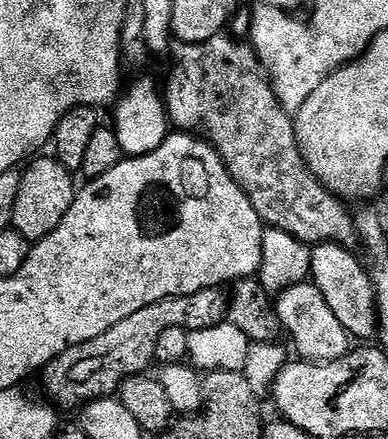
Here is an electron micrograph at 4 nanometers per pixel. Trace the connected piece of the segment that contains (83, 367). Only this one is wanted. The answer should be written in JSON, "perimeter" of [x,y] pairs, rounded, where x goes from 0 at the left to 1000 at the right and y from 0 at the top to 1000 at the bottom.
{"perimeter":[[[539,654],[505,667],[423,677],[402,686],[402,695],[381,695],[340,713],[340,722],[309,731],[309,740],[289,740],[278,759],[258,759],[258,768],[237,777],[178,790],[131,827],[121,827],[103,854],[108,882],[119,888],[116,907],[149,932],[211,932],[245,909],[286,907],[325,863],[387,845],[387,827],[399,825],[402,777],[423,749],[469,745],[487,756],[546,749],[549,743],[585,733],[590,695],[585,665],[572,654]]]}

